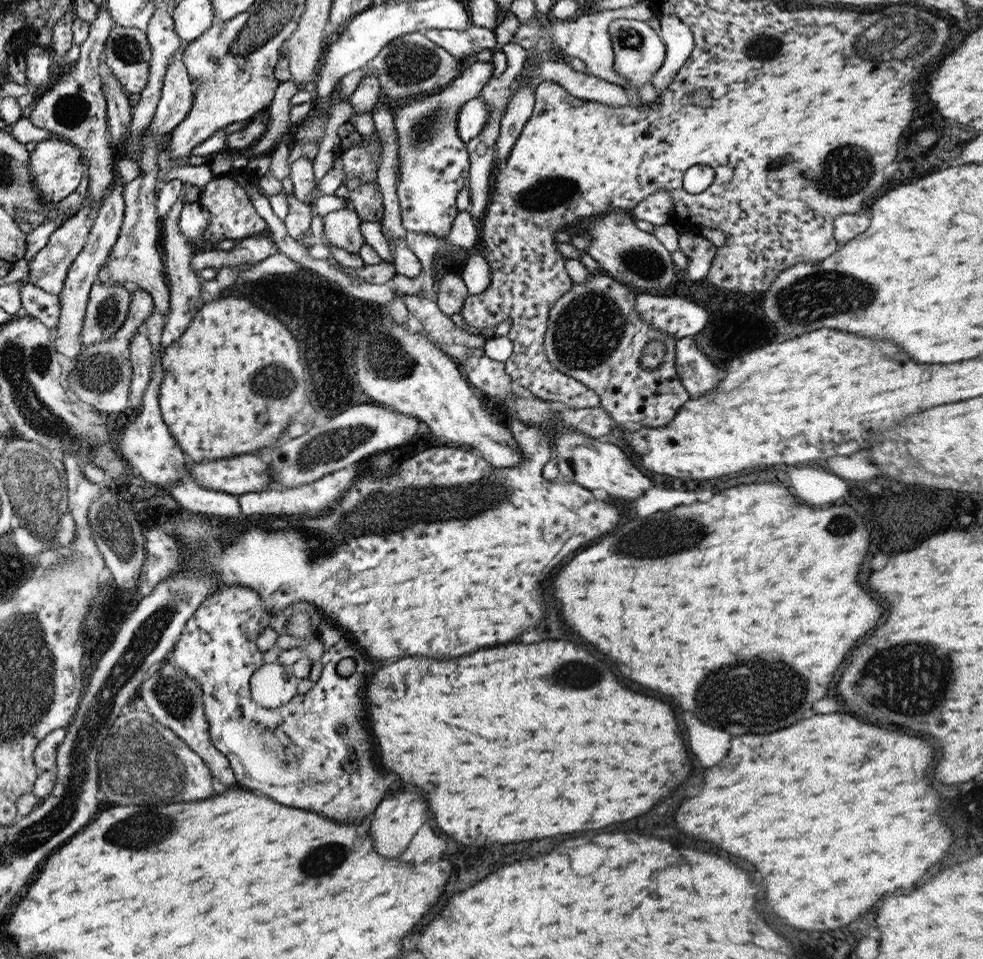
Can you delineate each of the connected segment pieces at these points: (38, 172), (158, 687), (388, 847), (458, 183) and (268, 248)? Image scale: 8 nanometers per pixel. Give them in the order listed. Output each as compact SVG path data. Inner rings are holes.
M48 139L39 141L34 149L29 152L29 172L35 191L39 193L40 203L39 212L31 214L29 211L15 211L13 220L15 222L28 222L36 224L47 218L49 211L55 211L61 199L70 195L81 183L81 176L85 173L85 158L80 149L67 141Z
M169 653L163 658L165 658L165 660L161 660L163 664L159 662L145 672L143 682L139 685L138 695L145 702L147 712L155 719L155 722L169 728L171 732L175 733L175 736L179 737L179 740L182 740L197 754L206 764L213 778L217 778L225 786L233 786L235 779L232 768L223 753L213 748L209 734L207 734L207 720L205 720L205 712L203 712L203 702L201 702L203 690L191 676L187 676L179 668L169 664Z
M397 792L387 796L385 800L379 802L379 806L373 810L373 818L371 818L371 826L369 826L369 836L373 840L373 848L379 856L391 860L397 854L401 854L407 846L407 842L413 838L413 834L417 832L417 828L427 820L427 812L425 812L425 802L421 800L419 792Z
M473 62L467 71L459 73L449 85L440 88L429 96L419 96L409 101L397 104L392 111L393 126L397 134L397 182L395 182L398 206L401 214L401 224L406 231L431 233L433 235L447 234L453 217L457 214L455 197L457 191L468 179L469 154L466 143L455 133L457 111L463 102L478 97L481 87L490 80L493 65L489 62Z
M266 230L262 234L251 238L238 240L235 245L227 250L220 251L214 248L212 251L196 253L189 261L193 272L202 268L225 268L225 266L243 266L243 264L257 264L265 257L278 252L273 242L272 235Z

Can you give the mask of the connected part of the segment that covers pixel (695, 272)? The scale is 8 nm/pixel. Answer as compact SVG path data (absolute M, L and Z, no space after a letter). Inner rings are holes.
M679 233L677 237L678 250L683 252L687 267L686 278L689 282L697 282L707 274L717 248L707 239L695 233Z

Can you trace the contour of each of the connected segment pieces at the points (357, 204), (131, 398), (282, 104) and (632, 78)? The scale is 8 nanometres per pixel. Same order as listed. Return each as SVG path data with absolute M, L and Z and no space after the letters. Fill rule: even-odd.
M341 183L333 195L350 200L357 217L362 221L379 221L382 218L383 197L372 183L360 183L351 191L348 191L344 183Z
M133 332L128 345L129 362L132 368L128 388L128 408L126 411L138 412L142 406L141 394L150 379L152 350L148 338L139 332Z
M285 80L278 82L274 90L273 99L265 108L265 112L269 113L269 121L266 130L261 137L253 144L249 145L243 151L244 155L252 158L253 156L271 152L277 140L284 134L290 134L293 123L289 120L289 110L292 107L289 100L302 88L306 82L294 82L293 80Z
M618 19L609 22L607 34L609 34L613 50L613 69L623 76L623 79L627 79L627 86L624 90L628 96L628 104L640 106L643 100L639 98L636 91L641 85L651 83L651 77L661 66L665 56L663 42L646 22L633 19Z

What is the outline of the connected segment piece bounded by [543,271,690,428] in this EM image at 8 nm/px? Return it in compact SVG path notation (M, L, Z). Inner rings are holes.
M602 271L593 273L593 276L591 276L585 284L571 284L567 292L561 294L561 296L559 296L559 298L551 305L551 308L549 308L547 326L543 334L544 353L547 362L549 362L557 372L562 372L564 375L578 380L585 384L587 388L595 392L600 399L599 407L603 408L608 416L611 416L611 420L616 423L617 427L629 428L636 427L637 425L643 427L659 427L667 425L667 423L673 419L673 415L675 415L677 409L679 409L679 407L681 407L681 405L683 405L683 403L685 403L690 397L685 388L681 386L679 376L675 374L675 341L677 341L677 338L675 338L675 336L669 337L669 334L665 334L665 332L654 330L649 324L645 324L645 322L639 318L637 312L635 312L635 295L637 295L637 293L629 288L627 284L623 284L623 282L611 278L611 276L608 276ZM651 340L657 340L657 342L661 340L665 345L663 359L661 359L661 364L657 365L655 369L643 369L643 367L639 365L639 358L641 358L643 348L645 348L645 345L648 344L647 342L651 342Z

